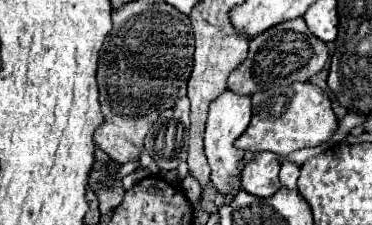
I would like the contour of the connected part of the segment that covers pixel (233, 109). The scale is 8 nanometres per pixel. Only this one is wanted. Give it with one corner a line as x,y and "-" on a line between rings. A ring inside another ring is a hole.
226,90
214,104
210,104
208,112
208,124
206,124
206,134
204,134
204,146
206,146
206,156
210,164
210,182
212,186
222,194
222,198
236,196
242,186
240,186
240,162
244,160
244,152
234,146
234,140
248,128
252,116
250,108
250,96
238,96
230,90

